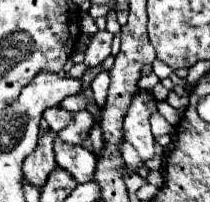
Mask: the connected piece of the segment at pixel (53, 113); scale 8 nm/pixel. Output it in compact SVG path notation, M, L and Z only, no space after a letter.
M50 107L50 109L44 111L44 119L50 125L50 129L60 131L60 129L64 129L72 121L72 113L62 109L62 107Z

